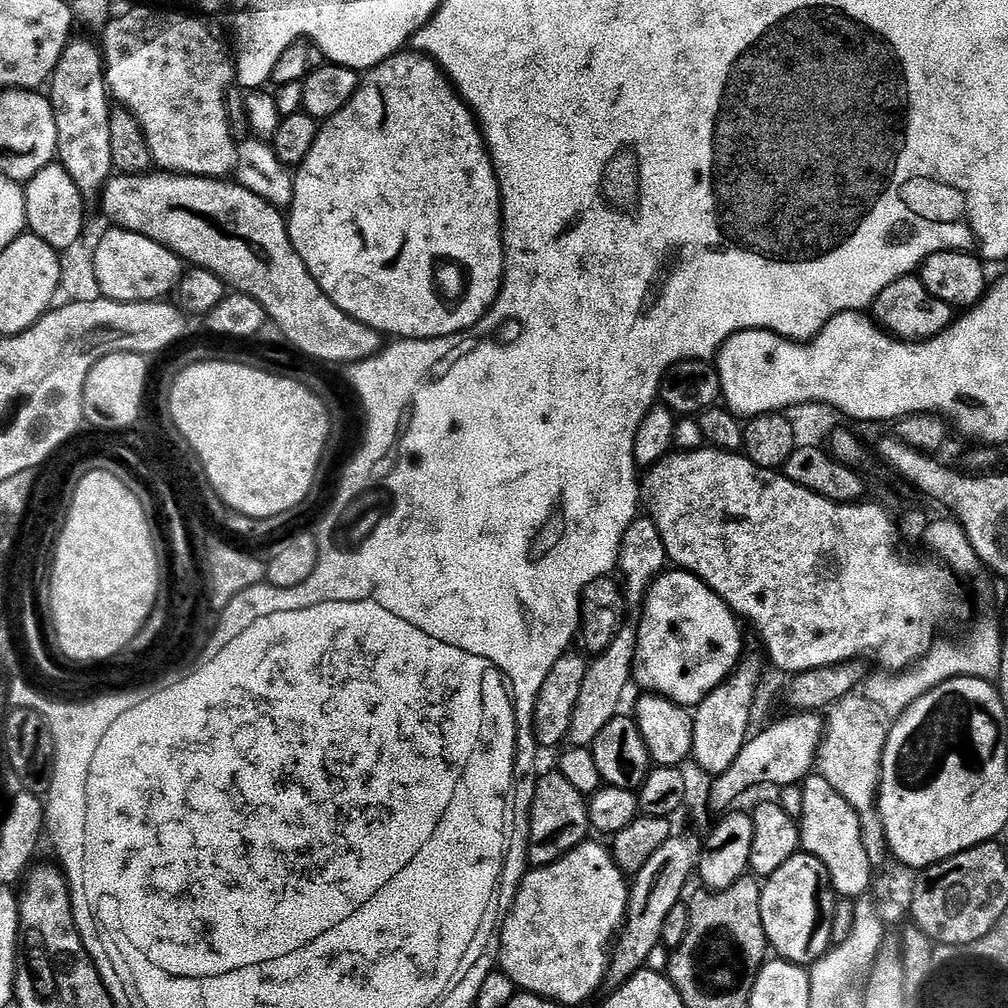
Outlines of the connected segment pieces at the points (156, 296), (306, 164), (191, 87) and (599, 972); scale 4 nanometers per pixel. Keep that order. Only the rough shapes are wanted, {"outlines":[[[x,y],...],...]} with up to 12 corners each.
{"outlines":[[[112,226],[94,254],[103,299],[165,299],[182,261]],[[363,73],[294,172],[288,237],[388,338],[465,332],[500,187],[446,77]],[[132,8],[103,78],[168,174],[228,178],[236,69],[196,16]],[[581,842],[524,876],[500,928],[521,993],[605,983],[629,881]]]}

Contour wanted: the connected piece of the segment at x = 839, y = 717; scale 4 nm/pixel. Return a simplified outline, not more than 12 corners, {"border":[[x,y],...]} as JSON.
{"border":[[862,694],[836,701],[815,771],[861,821],[878,812],[890,717]]}

